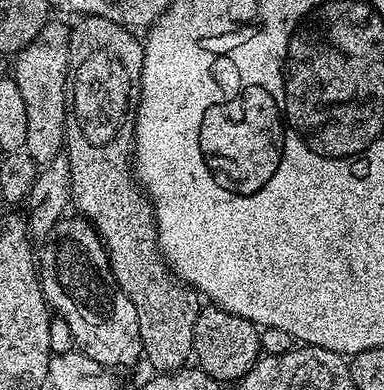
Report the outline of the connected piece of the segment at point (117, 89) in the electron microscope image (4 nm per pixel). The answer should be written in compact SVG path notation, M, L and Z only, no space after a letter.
M84 16L76 19L76 24L71 28L69 38L69 66L67 67L67 87L69 89L69 99L67 102L67 143L65 145L65 155L69 162L69 173L72 175L71 198L74 207L79 207L78 215L82 219L88 220L99 234L103 241L103 248L107 252L107 261L111 267L111 273L116 282L121 286L121 290L133 302L137 310L137 322L141 326L141 342L143 343L143 356L145 360L155 367L156 373L178 372L192 359L193 353L193 326L197 322L197 314L201 307L201 297L190 284L184 284L170 268L159 251L159 235L155 233L155 218L150 200L147 199L146 192L139 187L133 175L133 153L135 151L135 109L139 103L139 85L143 79L143 40L140 39L132 29L113 22L109 18L100 16Z

